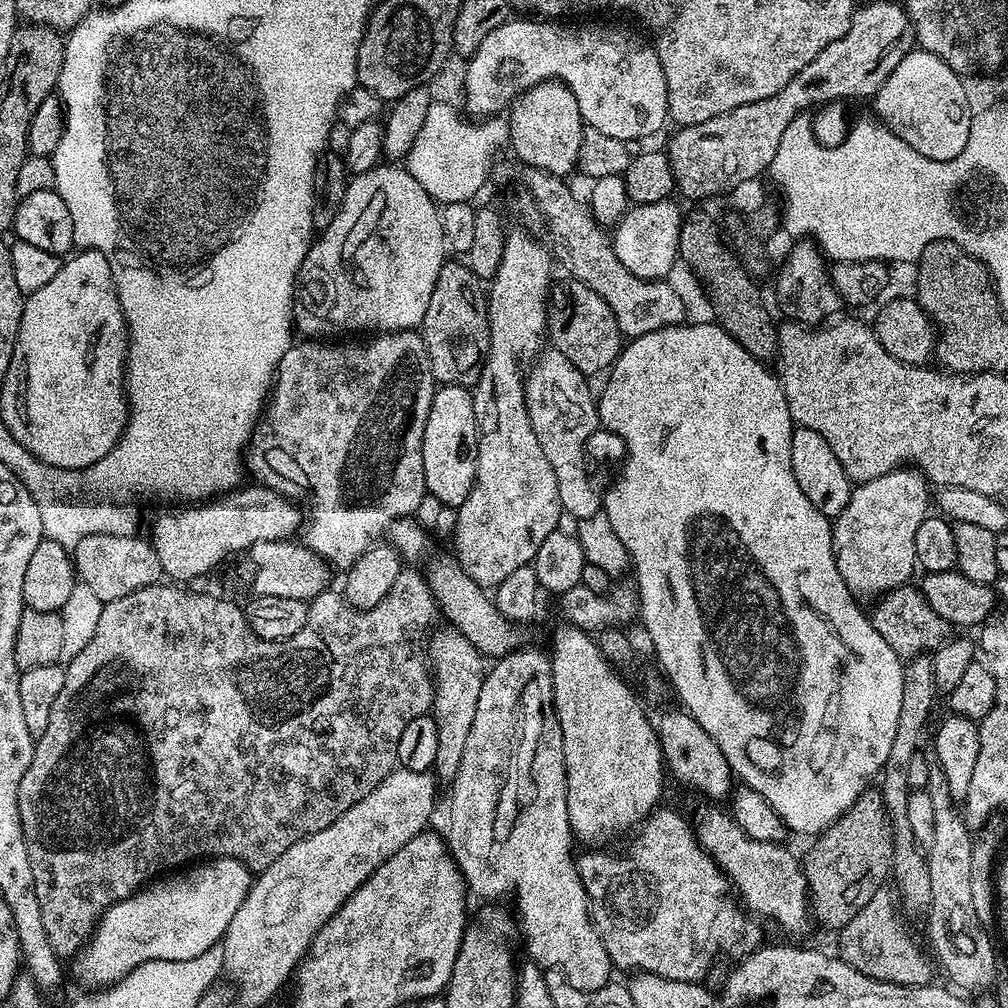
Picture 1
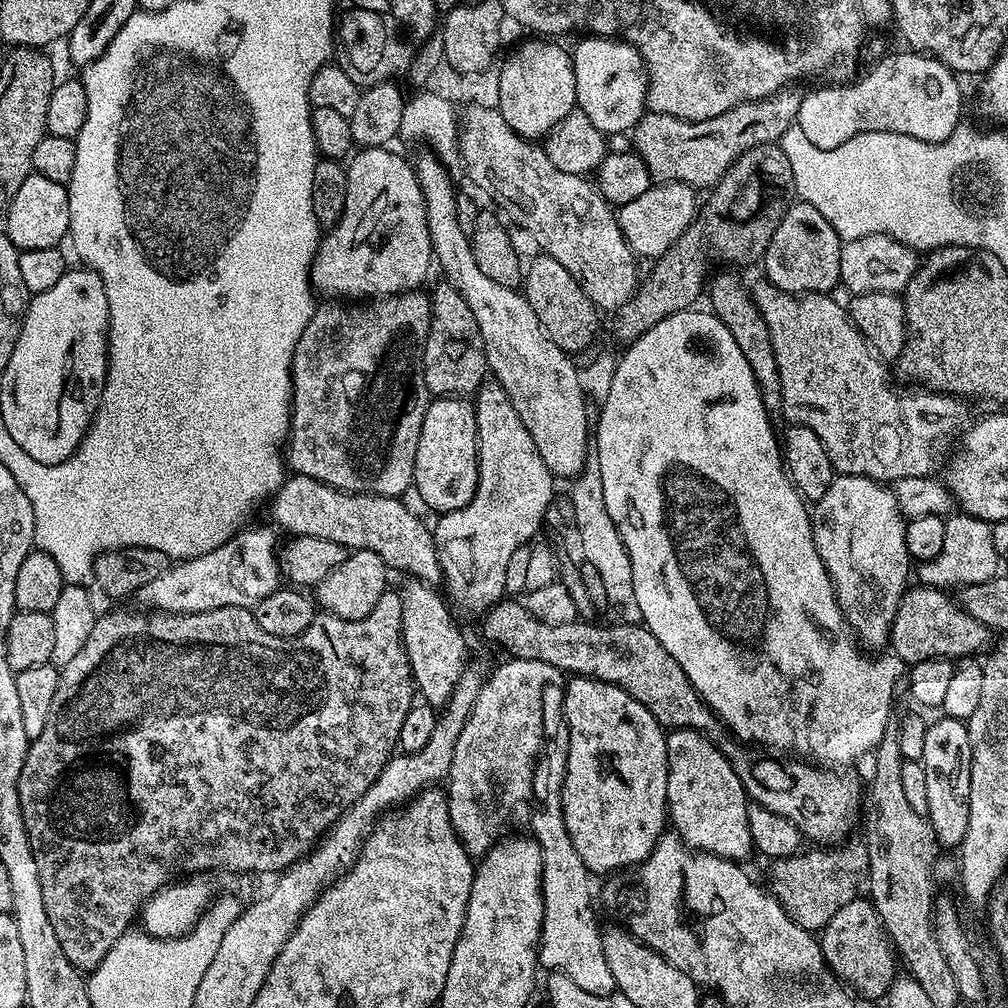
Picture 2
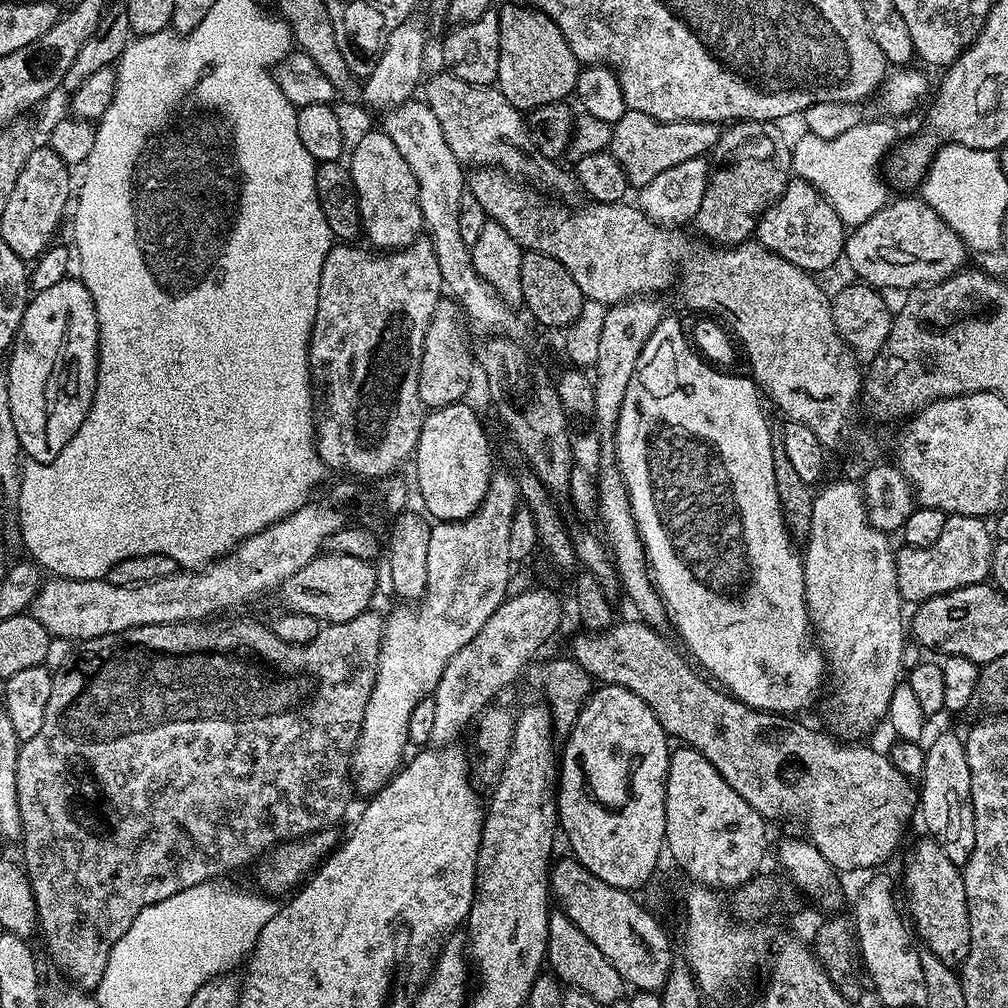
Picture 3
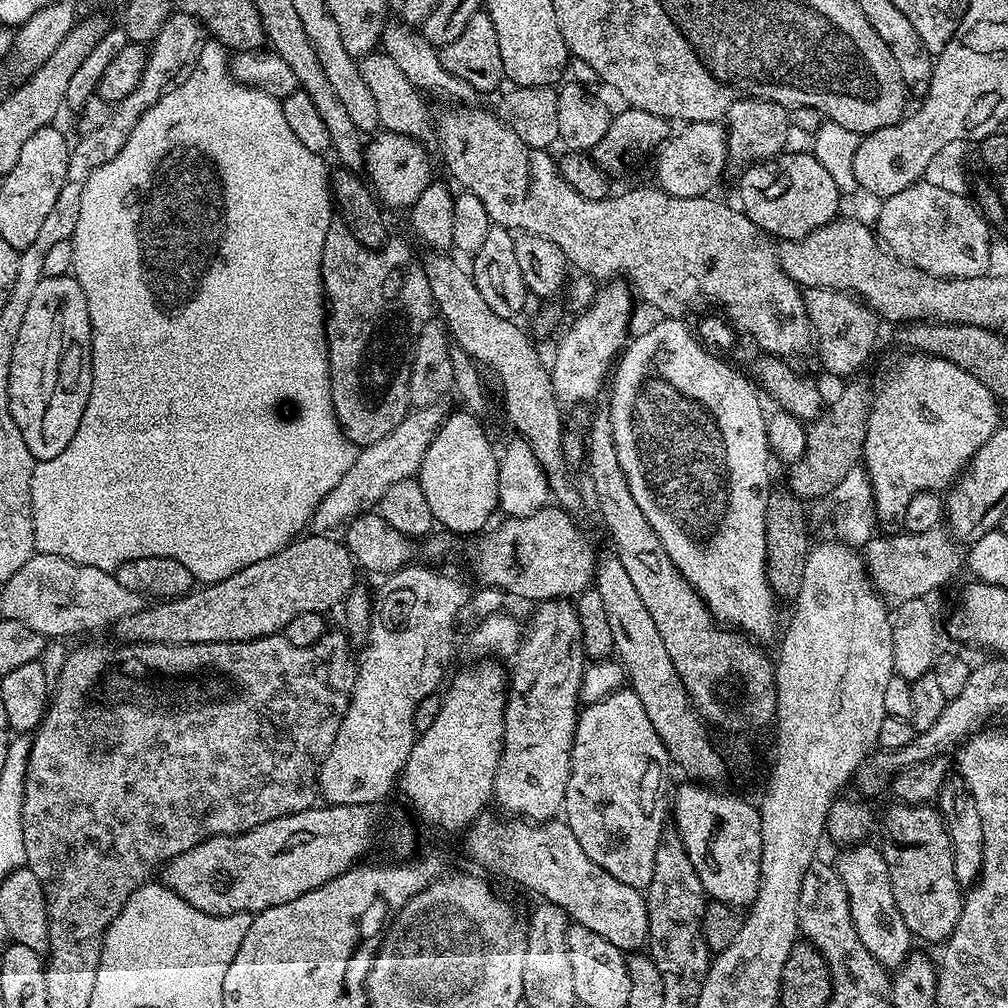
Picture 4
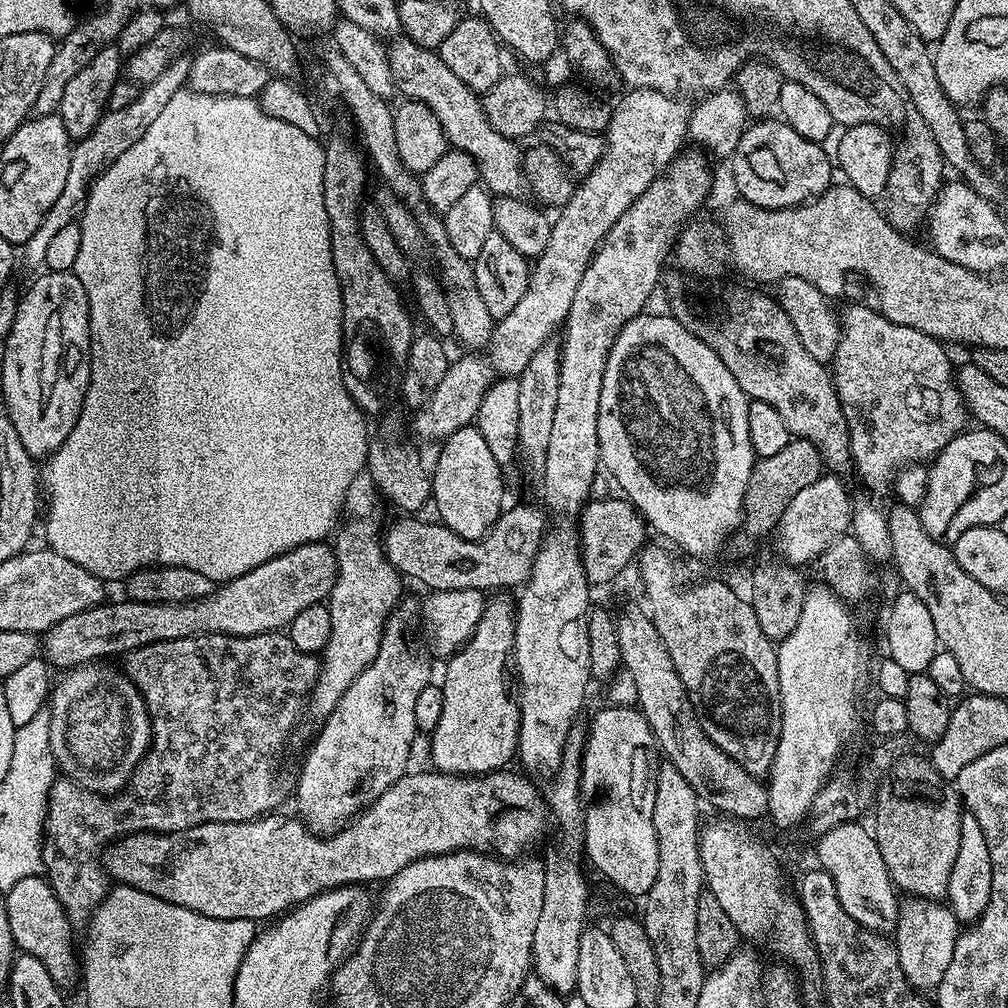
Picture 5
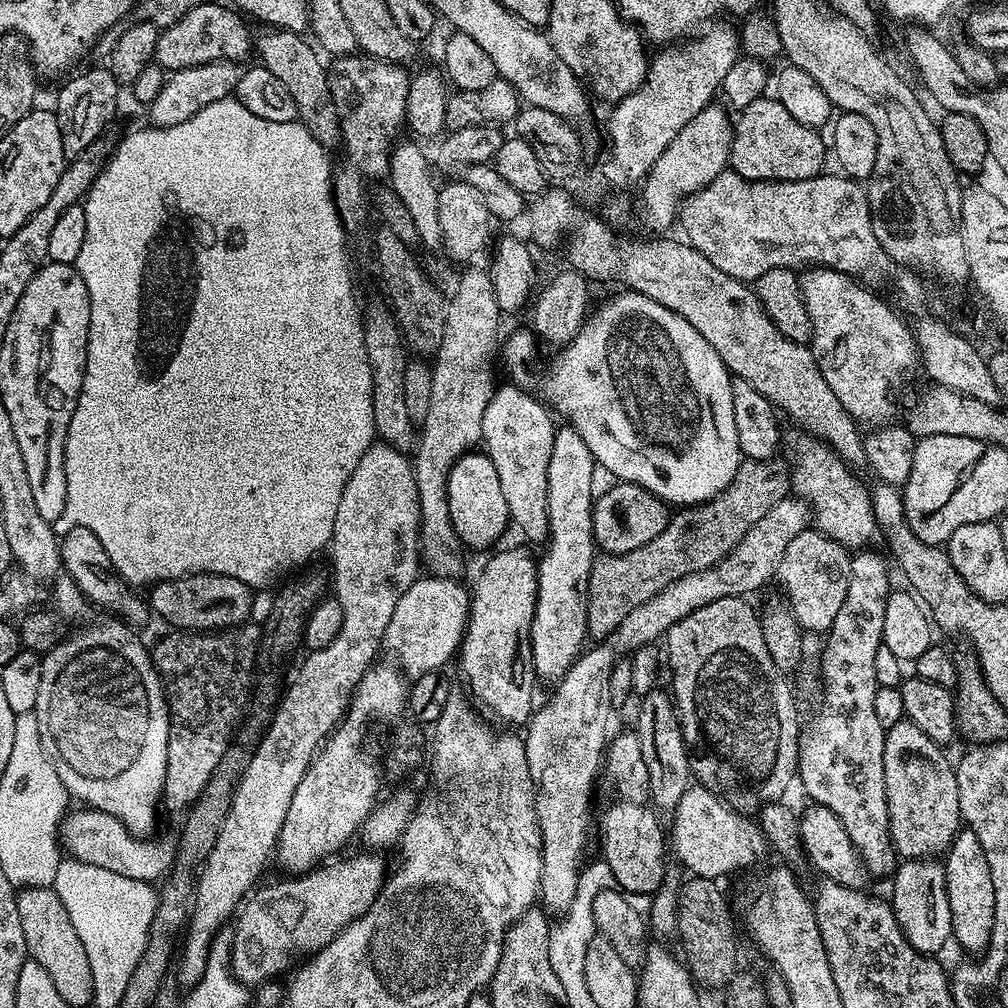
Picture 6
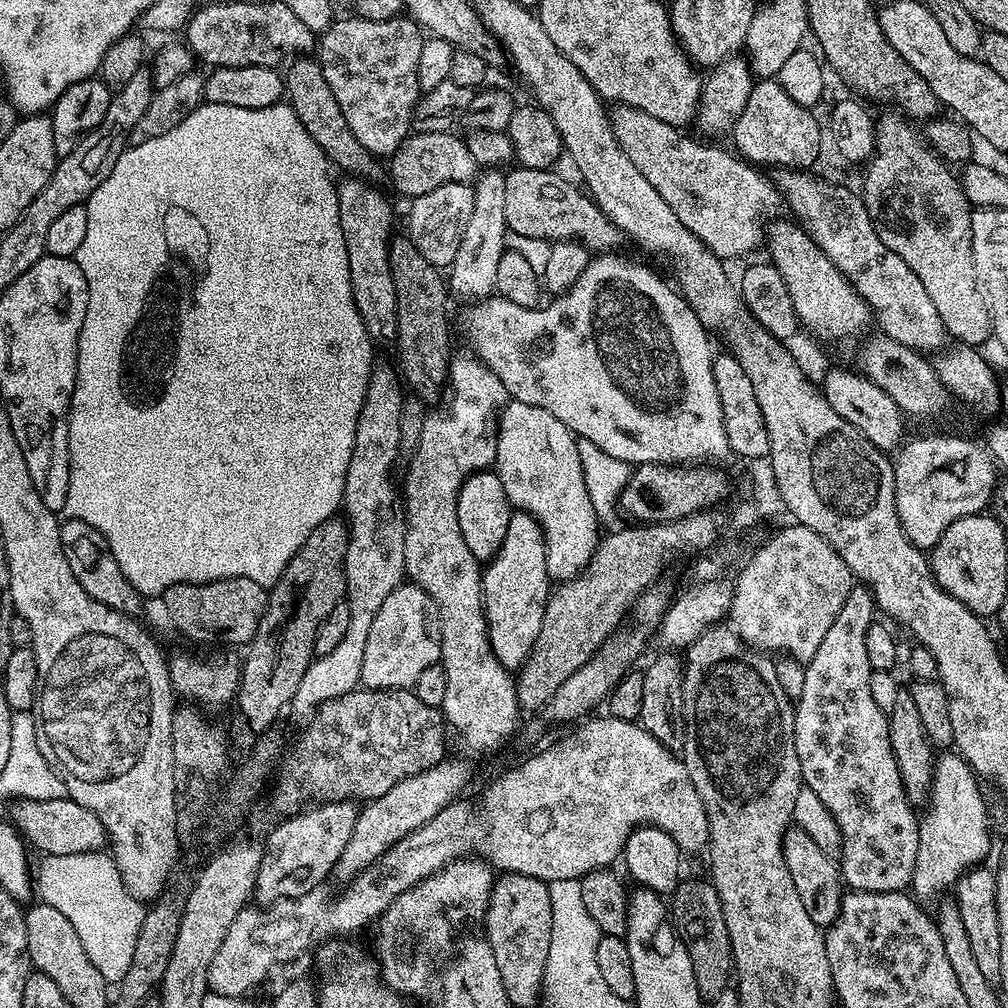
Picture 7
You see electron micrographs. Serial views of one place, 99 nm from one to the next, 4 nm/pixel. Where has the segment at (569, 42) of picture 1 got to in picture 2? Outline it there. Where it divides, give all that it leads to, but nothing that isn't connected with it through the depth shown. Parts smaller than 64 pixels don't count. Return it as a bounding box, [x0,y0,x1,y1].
[571,35,648,134]

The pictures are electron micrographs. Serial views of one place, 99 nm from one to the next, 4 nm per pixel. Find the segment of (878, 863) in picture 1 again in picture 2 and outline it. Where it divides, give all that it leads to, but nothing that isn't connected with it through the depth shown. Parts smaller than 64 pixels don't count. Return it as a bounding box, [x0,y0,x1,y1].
[771,842,868,933]

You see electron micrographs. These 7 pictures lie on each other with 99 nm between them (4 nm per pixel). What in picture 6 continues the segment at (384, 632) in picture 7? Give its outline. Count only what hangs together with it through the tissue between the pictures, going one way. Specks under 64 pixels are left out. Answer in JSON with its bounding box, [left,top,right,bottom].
[383,576,471,679]

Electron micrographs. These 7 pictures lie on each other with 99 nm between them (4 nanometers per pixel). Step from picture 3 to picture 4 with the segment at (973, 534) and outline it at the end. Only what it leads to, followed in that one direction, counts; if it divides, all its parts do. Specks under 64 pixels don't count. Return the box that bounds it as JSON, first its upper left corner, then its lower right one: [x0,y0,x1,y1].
[862,527,962,606]

